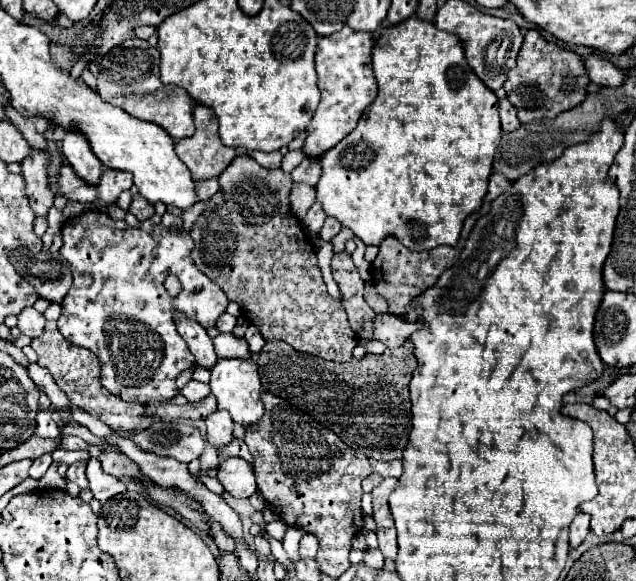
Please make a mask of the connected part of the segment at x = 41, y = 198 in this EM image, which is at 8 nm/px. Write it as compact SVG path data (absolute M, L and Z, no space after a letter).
M33 149L31 155L21 163L21 167L33 213L37 217L47 217L47 211L53 207L53 193L49 187L49 169L51 169L49 153Z

